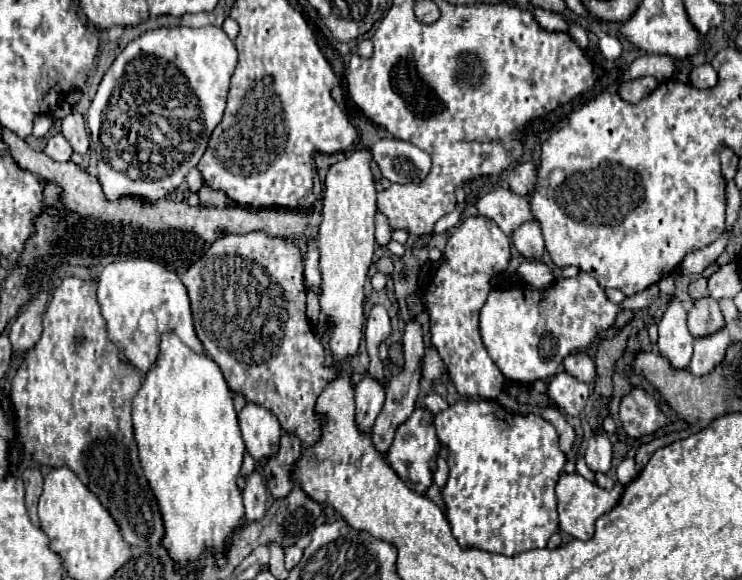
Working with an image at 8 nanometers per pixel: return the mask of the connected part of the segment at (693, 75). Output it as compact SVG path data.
M702 64L702 66L694 66L690 70L690 84L696 88L712 88L718 82L718 74L710 64Z

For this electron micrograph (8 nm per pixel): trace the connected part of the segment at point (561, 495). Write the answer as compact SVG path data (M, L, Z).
M562 472L558 482L556 482L556 500L558 500L558 520L560 520L560 530L564 530L566 534L570 534L572 538L578 540L590 540L594 536L594 522L598 520L598 516L610 512L616 502L620 500L622 494L622 486L618 484L614 490L604 490L600 486L596 486L594 482L588 482L586 478L582 478L578 472Z

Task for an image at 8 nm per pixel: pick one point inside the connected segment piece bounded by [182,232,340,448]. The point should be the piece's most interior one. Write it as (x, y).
(248, 297)

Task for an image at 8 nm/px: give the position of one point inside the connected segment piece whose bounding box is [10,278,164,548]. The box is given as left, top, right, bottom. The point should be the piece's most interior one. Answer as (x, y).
(72, 394)

